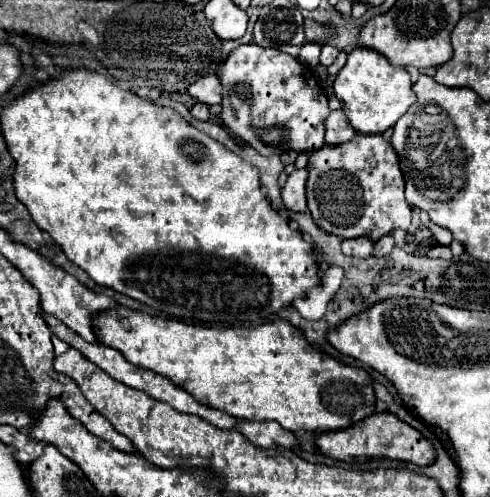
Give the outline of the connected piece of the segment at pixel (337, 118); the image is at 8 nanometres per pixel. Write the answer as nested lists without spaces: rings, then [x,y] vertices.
[[[334,110],[328,114],[328,120],[326,120],[326,142],[328,144],[350,142],[354,136],[356,136],[356,132],[350,126],[350,122],[342,110]]]

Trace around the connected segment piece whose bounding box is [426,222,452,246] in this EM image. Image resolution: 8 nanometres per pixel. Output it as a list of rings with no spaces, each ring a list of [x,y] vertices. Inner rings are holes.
[[[428,222],[428,224],[426,224],[426,228],[432,232],[432,236],[434,236],[434,240],[436,240],[438,244],[448,246],[448,244],[452,242],[452,236],[450,236],[450,232],[448,232],[446,228],[440,228],[438,224],[432,224],[432,222]]]

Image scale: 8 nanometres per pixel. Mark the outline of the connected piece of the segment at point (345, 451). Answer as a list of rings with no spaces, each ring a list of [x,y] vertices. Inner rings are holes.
[[[376,412],[376,416],[368,416],[368,420],[362,420],[362,424],[356,424],[356,428],[344,428],[340,432],[322,432],[314,438],[314,446],[324,456],[336,460],[368,456],[368,458],[390,458],[412,462],[416,466],[428,466],[436,458],[432,444],[418,430],[414,430],[412,426],[408,426],[390,412]]]

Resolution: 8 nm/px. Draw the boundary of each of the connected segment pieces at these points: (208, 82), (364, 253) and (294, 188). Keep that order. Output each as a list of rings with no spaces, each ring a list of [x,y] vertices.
[[[216,74],[202,76],[202,78],[196,80],[194,84],[190,84],[186,92],[188,92],[192,98],[196,98],[198,102],[204,102],[204,104],[208,104],[208,106],[222,102],[222,84],[220,84],[220,80],[218,80]]]
[[[350,238],[342,240],[342,252],[346,256],[356,256],[356,258],[368,258],[372,256],[372,242],[368,238]]]
[[[294,170],[280,192],[282,204],[292,212],[306,212],[306,194],[304,194],[306,178],[308,178],[306,170]]]

